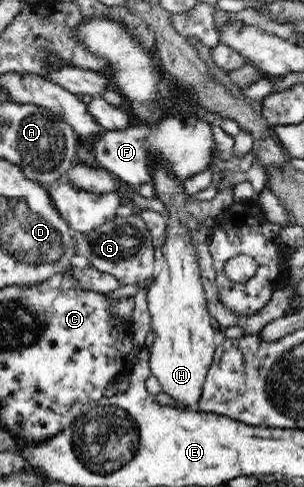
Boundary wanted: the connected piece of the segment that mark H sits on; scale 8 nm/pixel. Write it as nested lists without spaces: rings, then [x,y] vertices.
[[[158,164],[154,175],[154,194],[168,209],[165,227],[165,241],[159,249],[159,274],[147,288],[147,305],[152,318],[154,342],[149,350],[151,375],[160,382],[164,393],[177,401],[180,408],[198,408],[203,383],[213,362],[218,344],[212,319],[208,313],[206,293],[200,278],[200,266],[195,245],[206,231],[200,228],[202,222],[219,217],[234,203],[232,185],[217,193],[214,200],[193,200],[166,164]]]

